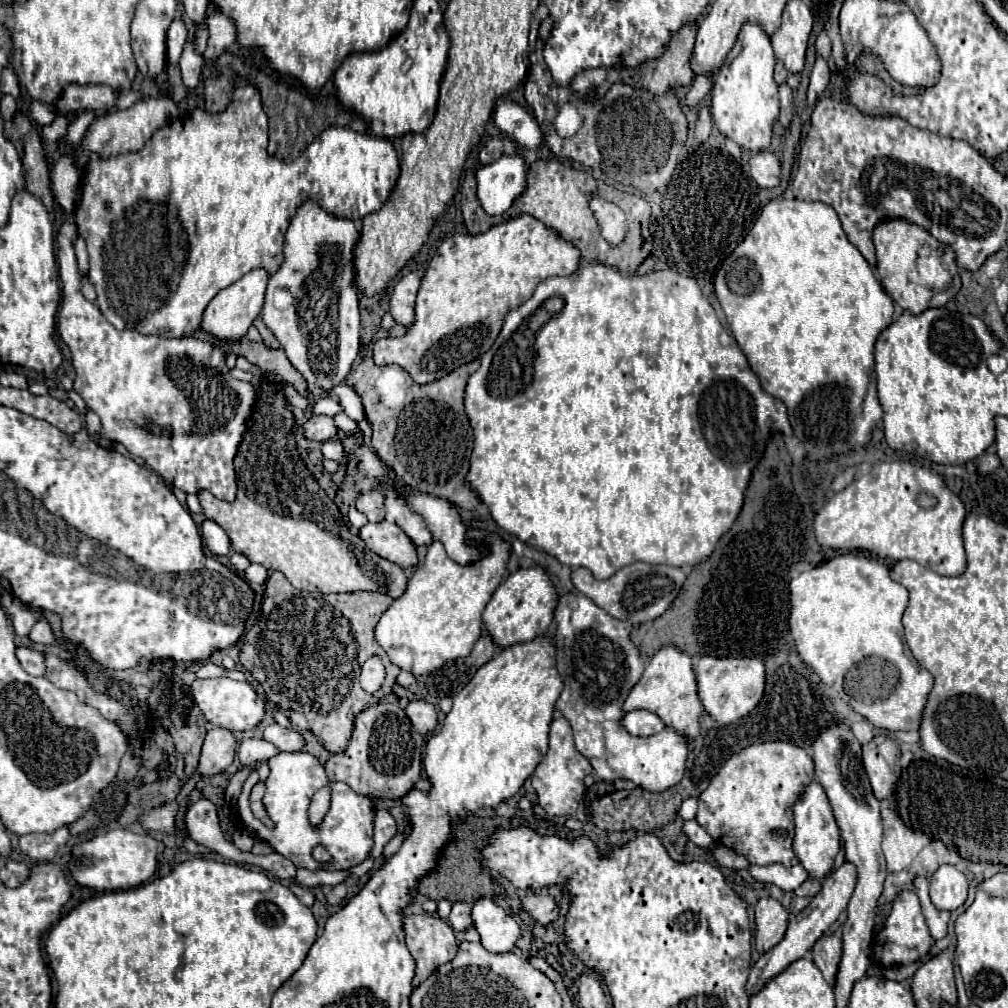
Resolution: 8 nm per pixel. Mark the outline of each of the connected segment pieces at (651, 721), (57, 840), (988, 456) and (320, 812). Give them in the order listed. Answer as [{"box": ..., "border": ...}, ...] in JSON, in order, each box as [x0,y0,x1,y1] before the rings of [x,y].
[{"box":[622,709,666,737],"border":[[[642,709],[626,713],[624,719],[622,719],[622,723],[624,723],[624,727],[626,727],[626,731],[630,735],[640,735],[640,737],[656,735],[656,733],[664,731],[664,727],[666,727],[656,713],[642,711]]]},{"box":[19,829,70,861],"border":[[[58,829],[53,834],[32,833],[19,838],[19,847],[29,857],[40,861],[51,861],[58,849],[70,839],[68,829]]]},{"box":[978,453,1000,475],"border":[[[984,453],[984,455],[978,459],[978,471],[980,471],[982,475],[992,473],[996,467],[1000,467],[1000,461],[998,461],[998,457],[996,457],[994,453]]]},{"box":[310,787,330,825],"border":[[[323,787],[312,797],[312,803],[310,803],[310,821],[312,821],[312,825],[322,821],[322,817],[330,809],[330,794],[330,788]]]}]

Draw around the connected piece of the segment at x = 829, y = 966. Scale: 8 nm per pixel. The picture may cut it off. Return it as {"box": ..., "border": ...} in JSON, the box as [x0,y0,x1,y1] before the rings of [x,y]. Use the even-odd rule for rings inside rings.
{"box":[812,935,842,985],"border":[[[834,935],[820,937],[812,947],[812,951],[814,951],[814,963],[822,971],[824,979],[830,985],[836,985],[836,975],[842,959],[842,941]]]}

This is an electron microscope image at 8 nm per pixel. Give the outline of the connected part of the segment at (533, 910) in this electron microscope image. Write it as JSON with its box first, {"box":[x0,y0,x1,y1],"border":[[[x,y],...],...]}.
{"box":[522,893,558,925],"border":[[[528,893],[522,899],[522,905],[526,909],[526,913],[530,913],[538,923],[548,925],[552,921],[558,919],[558,905],[554,901],[552,895],[542,895],[542,893]]]}

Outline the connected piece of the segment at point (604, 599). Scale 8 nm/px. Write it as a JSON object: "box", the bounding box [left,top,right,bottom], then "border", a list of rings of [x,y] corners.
{"box":[572,563,686,625],"border":[[[648,563],[626,565],[606,581],[596,581],[592,577],[592,573],[584,567],[578,567],[572,571],[572,583],[580,593],[590,597],[610,617],[630,621],[632,625],[652,621],[654,617],[662,615],[670,607],[670,603],[676,599],[676,595],[680,593],[684,579],[686,579],[686,575],[680,567],[648,565]]]}

